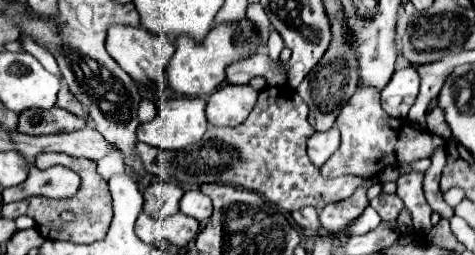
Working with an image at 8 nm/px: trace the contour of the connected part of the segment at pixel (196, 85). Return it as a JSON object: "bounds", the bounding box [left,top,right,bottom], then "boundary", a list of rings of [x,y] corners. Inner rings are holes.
{"bounds":[167,18,261,96],"boundary":[[[249,18],[239,20],[239,24],[217,24],[207,34],[203,44],[197,44],[195,40],[181,36],[177,38],[177,50],[167,68],[167,82],[175,92],[183,96],[213,94],[225,82],[227,66],[241,62],[245,58],[251,58],[253,54],[259,52],[259,48],[261,46],[257,42],[257,28]]]}

